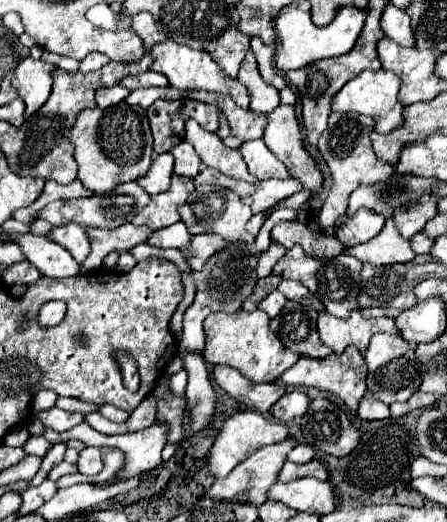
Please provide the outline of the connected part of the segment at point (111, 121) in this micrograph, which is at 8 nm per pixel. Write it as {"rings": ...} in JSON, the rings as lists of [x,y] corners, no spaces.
{"rings":[[[125,101],[109,109],[97,107],[81,111],[69,139],[75,145],[75,161],[79,165],[77,179],[93,193],[105,193],[119,183],[135,181],[147,173],[153,161],[153,137],[147,115],[141,107],[129,107]]]}

